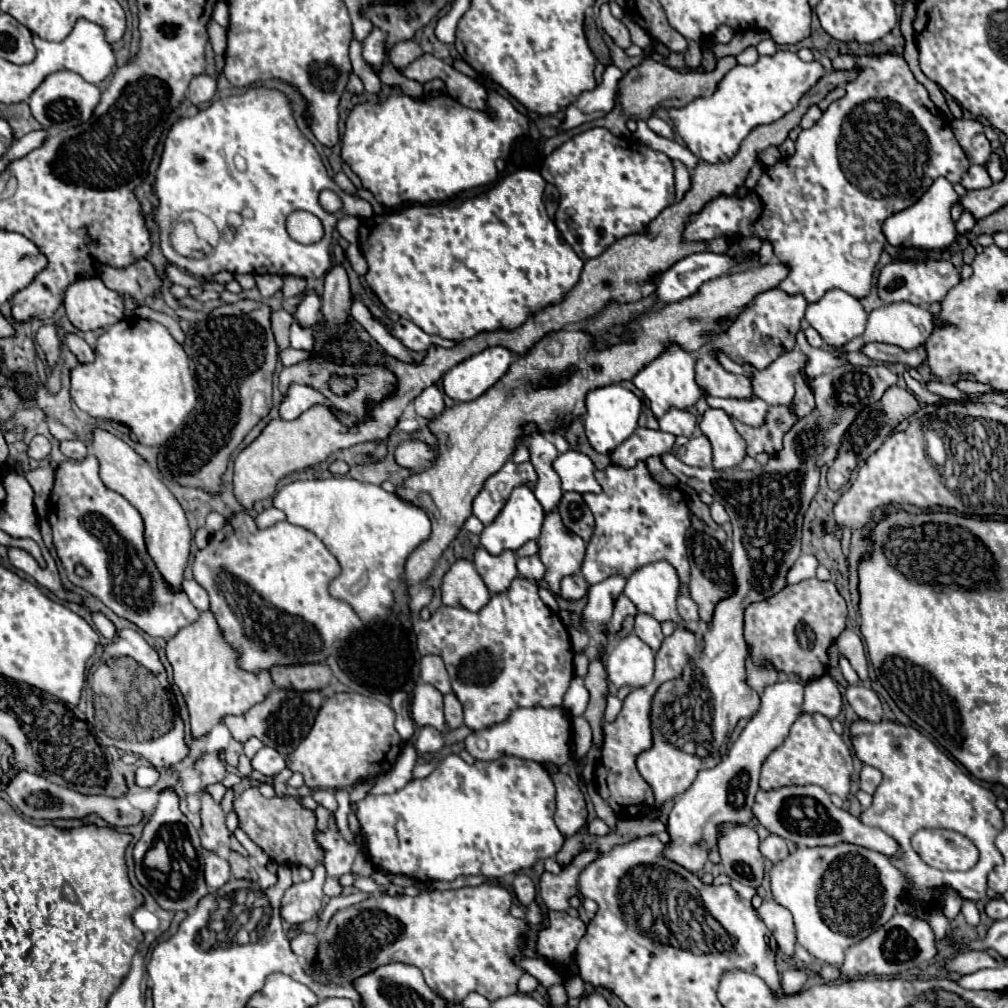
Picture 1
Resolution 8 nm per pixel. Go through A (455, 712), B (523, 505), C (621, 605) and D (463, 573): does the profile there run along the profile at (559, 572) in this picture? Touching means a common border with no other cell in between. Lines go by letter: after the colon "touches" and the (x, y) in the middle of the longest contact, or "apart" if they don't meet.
A: apart
B: touches (541, 527)
C: apart
D: apart

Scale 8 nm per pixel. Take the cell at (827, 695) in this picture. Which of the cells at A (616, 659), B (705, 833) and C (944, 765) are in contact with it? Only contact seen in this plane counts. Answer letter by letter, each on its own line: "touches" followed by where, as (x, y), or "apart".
A: apart
B: touches (803, 697)
C: apart

